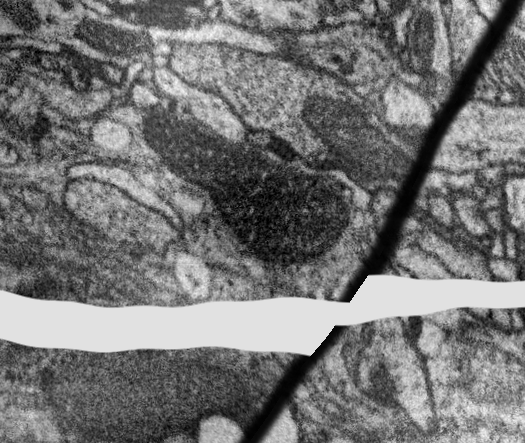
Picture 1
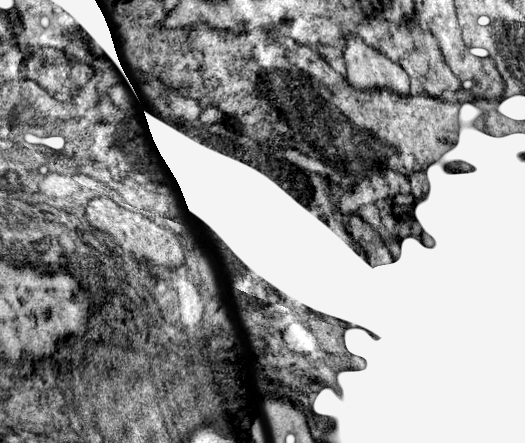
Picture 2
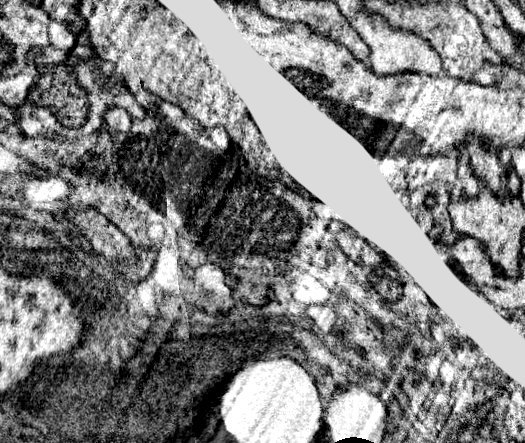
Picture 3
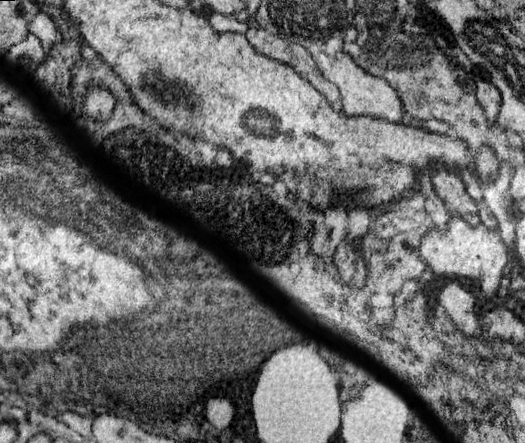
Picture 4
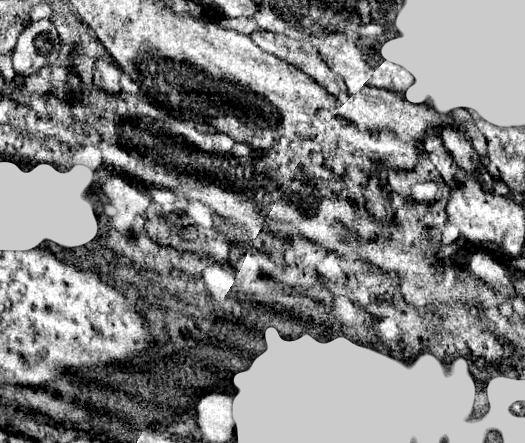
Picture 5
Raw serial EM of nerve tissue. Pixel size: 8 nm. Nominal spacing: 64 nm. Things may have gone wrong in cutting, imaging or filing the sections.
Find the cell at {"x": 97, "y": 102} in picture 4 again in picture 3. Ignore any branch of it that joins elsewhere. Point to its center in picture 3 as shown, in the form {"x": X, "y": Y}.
{"x": 117, "y": 118}

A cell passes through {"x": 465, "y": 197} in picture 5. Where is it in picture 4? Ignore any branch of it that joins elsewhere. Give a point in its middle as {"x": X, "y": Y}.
{"x": 474, "y": 254}

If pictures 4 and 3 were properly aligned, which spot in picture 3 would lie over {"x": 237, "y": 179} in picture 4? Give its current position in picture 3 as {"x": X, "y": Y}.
{"x": 235, "y": 162}

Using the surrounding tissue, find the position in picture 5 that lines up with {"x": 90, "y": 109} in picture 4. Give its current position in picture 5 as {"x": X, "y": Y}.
{"x": 105, "y": 95}

